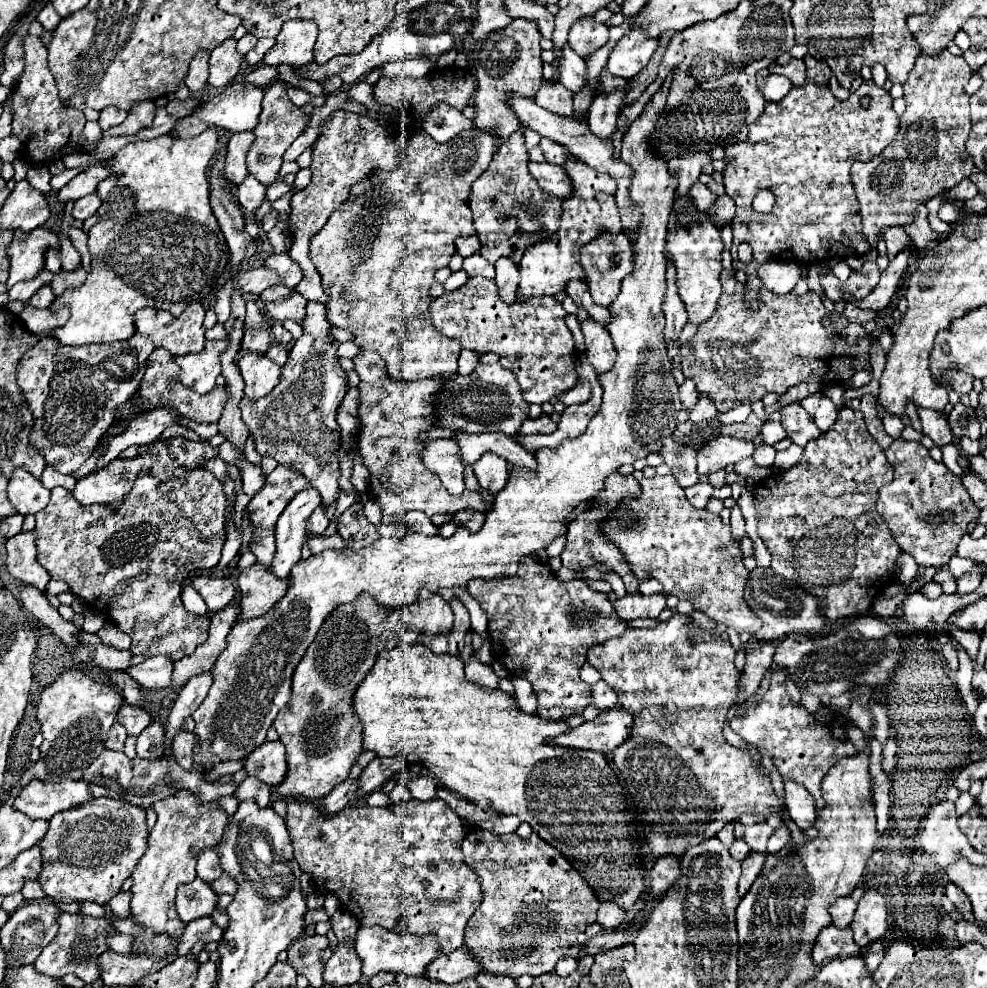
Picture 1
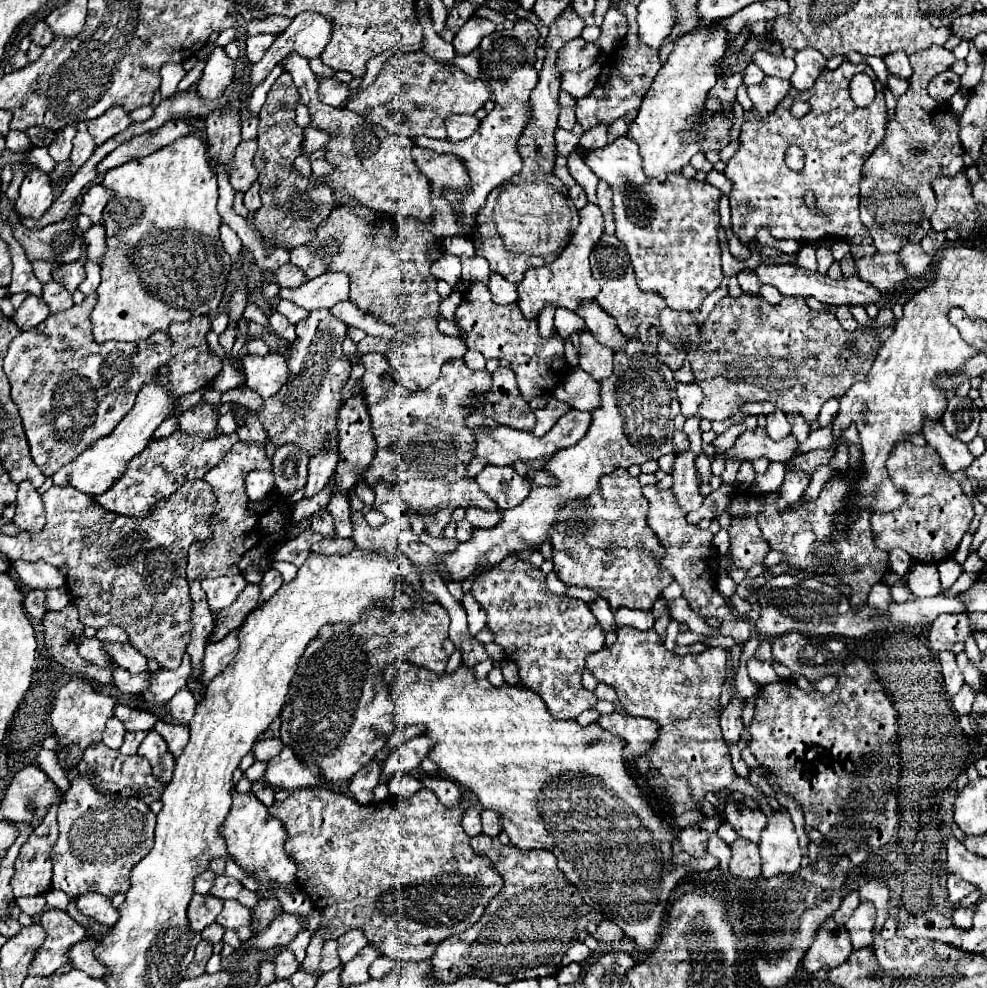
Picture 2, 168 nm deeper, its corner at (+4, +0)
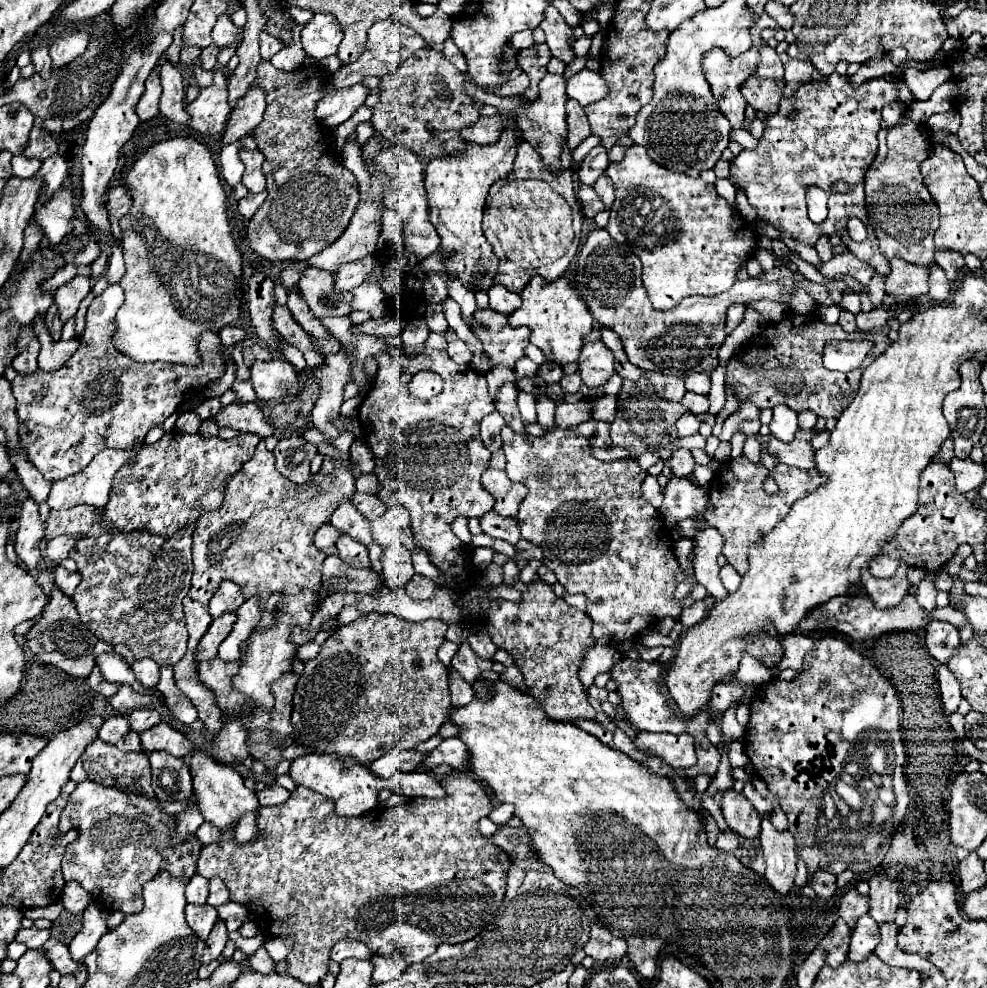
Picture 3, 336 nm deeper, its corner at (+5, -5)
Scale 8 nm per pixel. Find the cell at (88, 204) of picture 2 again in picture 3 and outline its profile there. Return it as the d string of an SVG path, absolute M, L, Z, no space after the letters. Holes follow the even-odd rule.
M124 187L108 189L104 207L106 207L106 213L108 213L108 221L110 221L110 233L116 239L122 239L122 233L120 233L120 227L118 227L118 219L130 211L130 197L126 195Z

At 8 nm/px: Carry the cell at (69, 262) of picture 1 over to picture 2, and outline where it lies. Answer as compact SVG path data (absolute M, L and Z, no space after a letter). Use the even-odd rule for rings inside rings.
M71 262L71 264L63 264L61 268L57 268L53 272L53 280L61 282L63 286L67 286L67 290L71 290L71 294L79 288L79 284L85 280L85 268L83 262Z

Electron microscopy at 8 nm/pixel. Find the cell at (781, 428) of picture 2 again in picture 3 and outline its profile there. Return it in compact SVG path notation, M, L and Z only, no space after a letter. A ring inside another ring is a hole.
M776 405L774 407L774 417L772 417L772 423L770 423L770 431L780 441L786 441L786 443L792 441L796 431L798 431L796 411L792 411L790 407L784 407L784 405Z

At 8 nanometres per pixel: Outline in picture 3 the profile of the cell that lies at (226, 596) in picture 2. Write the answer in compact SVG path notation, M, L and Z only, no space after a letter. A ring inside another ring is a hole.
M224 581L224 583L220 583L218 591L210 599L210 615L218 617L224 611L236 611L236 607L240 607L240 603L244 603L244 595L242 595L240 587Z

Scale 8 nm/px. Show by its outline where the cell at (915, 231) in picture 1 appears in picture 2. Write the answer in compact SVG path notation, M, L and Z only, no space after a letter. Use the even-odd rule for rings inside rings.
M929 232L929 234L921 240L921 246L923 246L923 250L925 250L927 254L935 256L935 254L939 254L939 250L943 248L945 242L947 242L947 238L945 238L943 232Z

